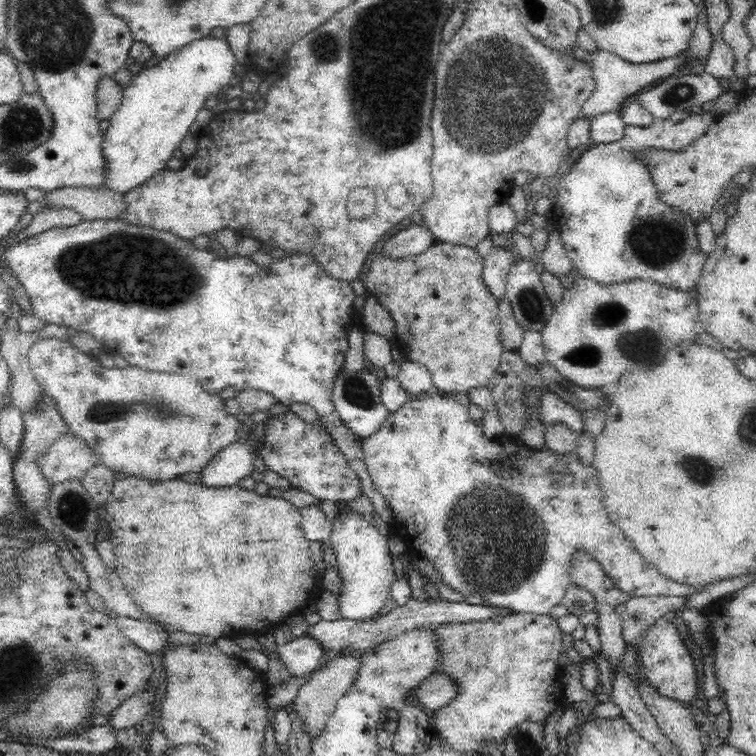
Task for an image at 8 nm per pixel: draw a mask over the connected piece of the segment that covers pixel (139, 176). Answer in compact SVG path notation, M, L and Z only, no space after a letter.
M208 35L181 49L175 49L158 65L132 77L130 84L123 89L122 102L110 118L110 126L104 132L102 140L102 151L106 159L106 186L125 194L153 174L168 168L168 160L174 158L174 152L190 133L190 126L196 122L198 112L204 108L206 100L210 96L218 96L230 84L236 64L228 39Z

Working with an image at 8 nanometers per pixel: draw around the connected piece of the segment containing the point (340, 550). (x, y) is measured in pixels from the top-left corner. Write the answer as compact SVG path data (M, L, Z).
M338 509L337 514L331 526L330 544L336 554L338 572L342 577L342 594L338 600L340 613L344 619L372 619L390 596L389 590L395 578L388 540L379 534L378 527L370 517L352 509Z

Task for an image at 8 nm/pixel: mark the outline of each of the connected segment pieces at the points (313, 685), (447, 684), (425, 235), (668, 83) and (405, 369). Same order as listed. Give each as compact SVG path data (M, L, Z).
M345 653L331 655L331 658L328 658L324 665L316 669L297 692L293 700L294 709L304 719L311 738L324 730L324 725L336 710L338 700L350 690L350 686L354 686L360 664L362 664L362 656L356 657Z
M437 673L426 676L413 689L416 706L426 713L448 704L456 692L455 684L447 676Z
M415 224L386 241L380 254L386 256L386 259L400 261L408 259L409 256L414 257L424 253L424 250L427 250L434 242L436 241L426 227Z
M705 72L700 76L665 78L662 84L639 94L637 102L654 119L667 120L681 112L688 113L694 106L702 106L716 100L722 92L723 84Z
M404 360L397 374L398 384L404 392L408 393L409 399L419 398L433 392L433 382L429 370L424 365Z

